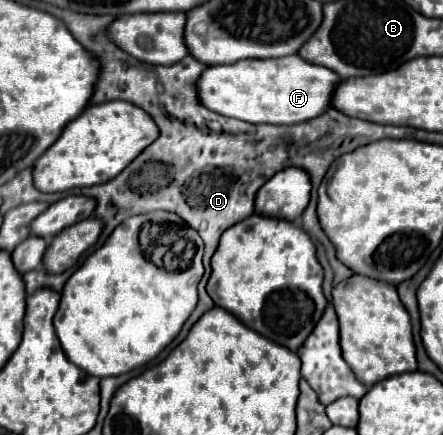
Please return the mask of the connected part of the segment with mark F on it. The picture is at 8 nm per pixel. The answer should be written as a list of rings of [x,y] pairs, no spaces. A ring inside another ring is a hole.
[[[285,56],[285,58],[269,58],[269,60],[239,60],[235,64],[223,66],[209,66],[203,76],[199,78],[199,98],[217,114],[245,120],[251,124],[299,124],[325,114],[331,108],[331,98],[335,88],[341,84],[341,78],[327,70],[325,66],[315,66],[303,58]]]

